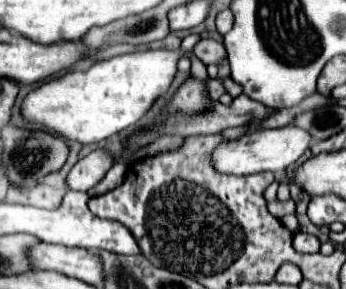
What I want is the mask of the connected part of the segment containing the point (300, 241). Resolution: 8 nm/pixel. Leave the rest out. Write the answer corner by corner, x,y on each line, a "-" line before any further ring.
297,232
295,238
293,238
293,246
297,252
307,252
307,254
313,254
313,252
319,252
319,238
313,236
313,234
305,234
305,232

